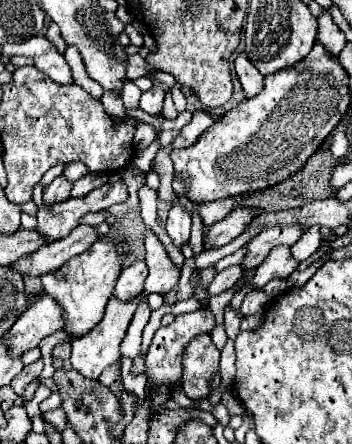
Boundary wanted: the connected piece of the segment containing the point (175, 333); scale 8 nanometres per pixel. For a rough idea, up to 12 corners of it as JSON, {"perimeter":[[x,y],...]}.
{"perimeter":[[210,308],[176,316],[144,354],[152,412],[180,388],[186,344],[216,326]]}

